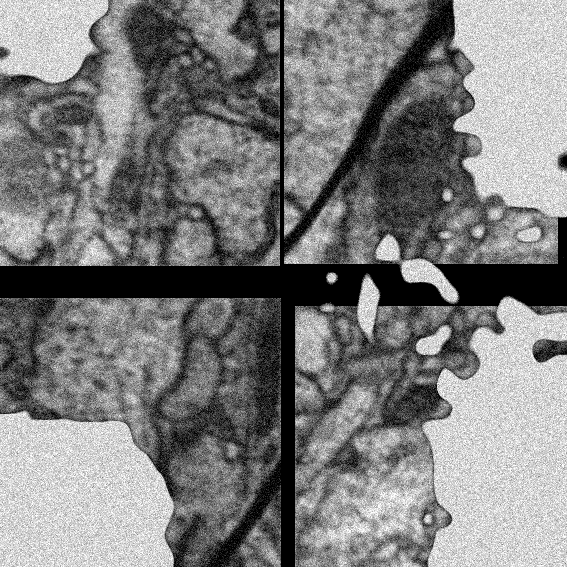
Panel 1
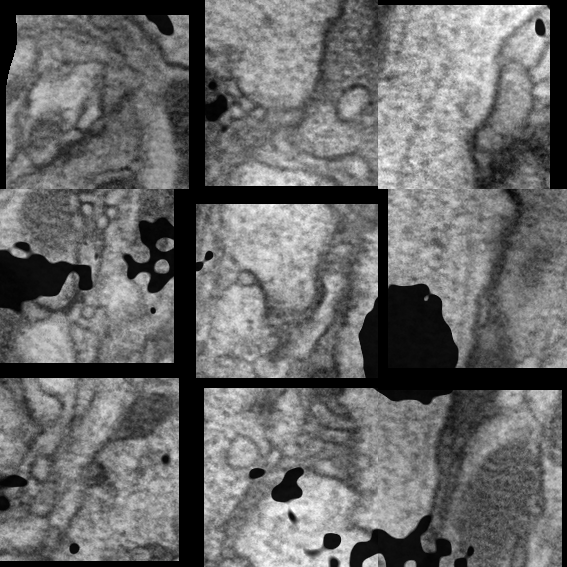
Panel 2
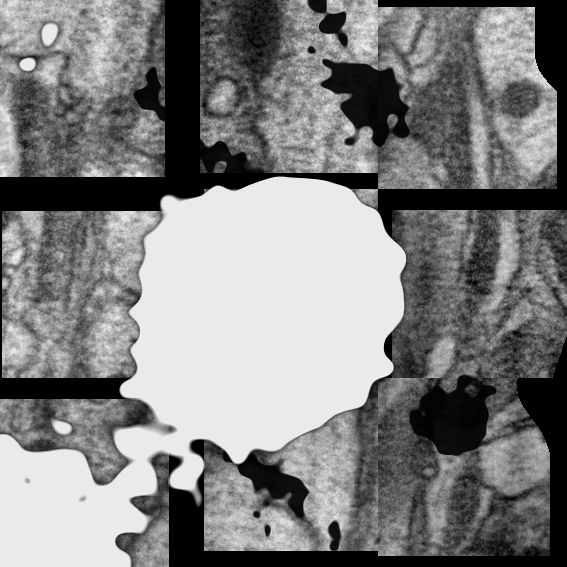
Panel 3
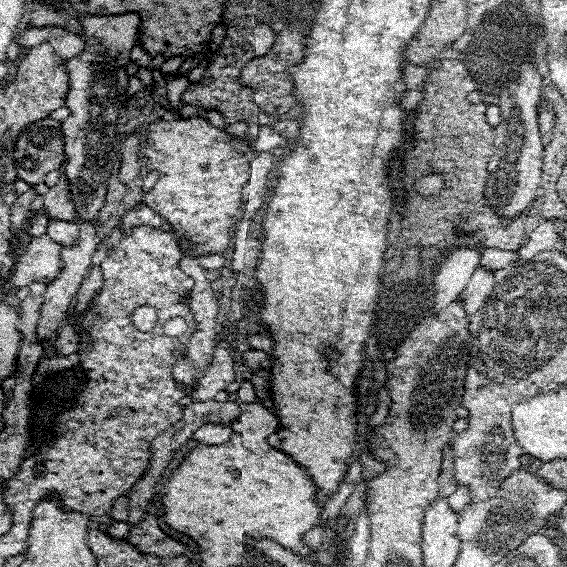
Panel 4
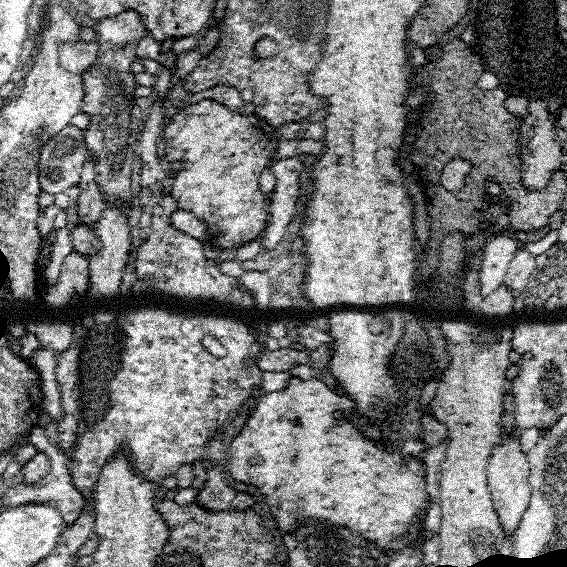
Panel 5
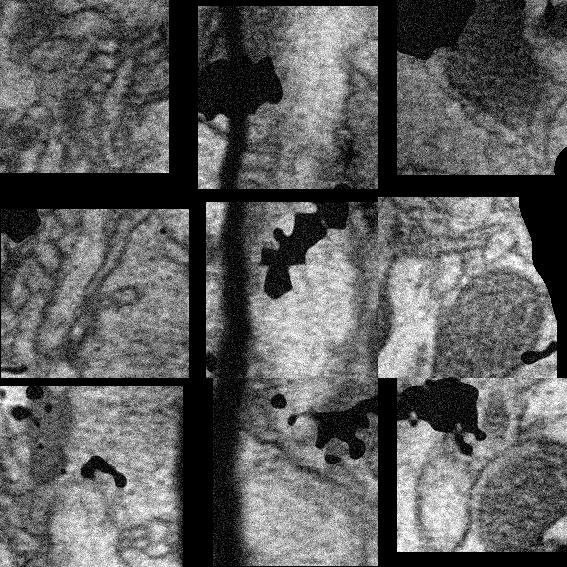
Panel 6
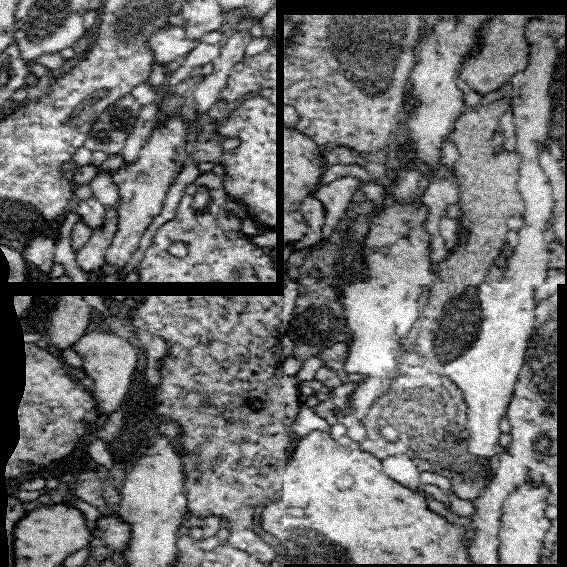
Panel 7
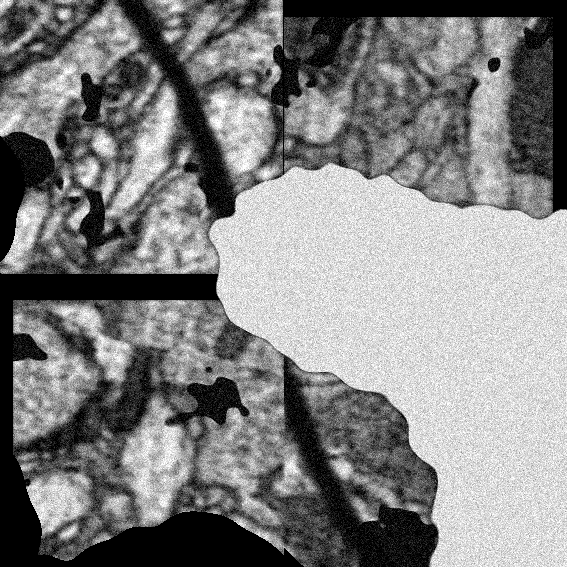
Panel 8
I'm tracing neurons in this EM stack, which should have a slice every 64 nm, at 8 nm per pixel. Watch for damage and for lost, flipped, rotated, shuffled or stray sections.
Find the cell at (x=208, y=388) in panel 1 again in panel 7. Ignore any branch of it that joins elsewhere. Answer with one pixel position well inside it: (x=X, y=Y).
(x=503, y=51)

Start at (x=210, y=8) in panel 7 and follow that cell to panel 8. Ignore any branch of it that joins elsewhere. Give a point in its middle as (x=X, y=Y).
(x=174, y=0)

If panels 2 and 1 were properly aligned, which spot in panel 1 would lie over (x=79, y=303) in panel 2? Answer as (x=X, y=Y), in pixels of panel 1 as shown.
(x=48, y=256)

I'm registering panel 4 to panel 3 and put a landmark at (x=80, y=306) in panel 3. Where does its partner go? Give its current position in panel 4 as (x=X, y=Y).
(x=111, y=231)

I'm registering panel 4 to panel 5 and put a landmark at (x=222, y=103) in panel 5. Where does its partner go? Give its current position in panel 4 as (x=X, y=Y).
(x=210, y=118)

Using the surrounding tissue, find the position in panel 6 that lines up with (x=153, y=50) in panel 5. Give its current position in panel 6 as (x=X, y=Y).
(x=110, y=49)

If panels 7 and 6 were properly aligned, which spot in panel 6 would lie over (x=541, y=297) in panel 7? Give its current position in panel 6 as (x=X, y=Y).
(x=447, y=282)

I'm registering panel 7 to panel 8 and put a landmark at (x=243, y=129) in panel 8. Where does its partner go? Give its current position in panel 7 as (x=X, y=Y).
(x=289, y=161)

